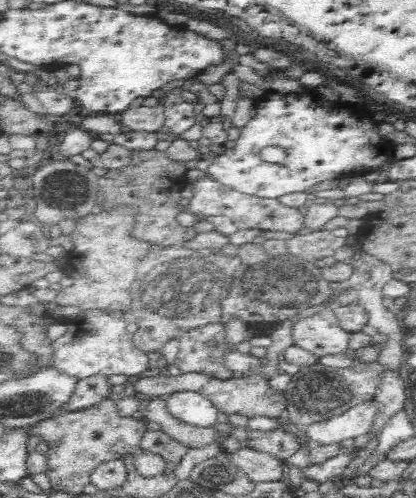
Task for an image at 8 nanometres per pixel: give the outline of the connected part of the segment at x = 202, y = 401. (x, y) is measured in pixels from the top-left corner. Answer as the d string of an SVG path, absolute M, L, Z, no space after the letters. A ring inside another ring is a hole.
M197 391L175 392L167 402L171 413L177 419L200 428L215 428L217 419L221 418L217 406Z

